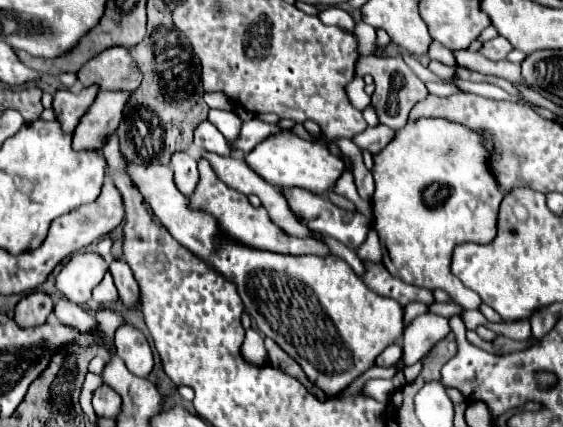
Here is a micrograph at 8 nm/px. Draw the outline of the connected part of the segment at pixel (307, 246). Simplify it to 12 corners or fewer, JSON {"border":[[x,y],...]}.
{"border":[[199,160],[191,210],[255,250],[325,256],[325,244],[281,232],[267,210]]}

